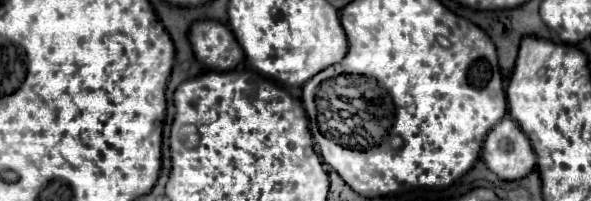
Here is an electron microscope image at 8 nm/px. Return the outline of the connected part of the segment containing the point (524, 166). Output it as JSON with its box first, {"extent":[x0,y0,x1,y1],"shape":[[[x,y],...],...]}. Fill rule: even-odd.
{"extent":[482,116,536,180],"shape":[[[504,116],[486,136],[482,160],[500,180],[520,180],[536,166],[536,156],[526,134],[510,116]]]}

